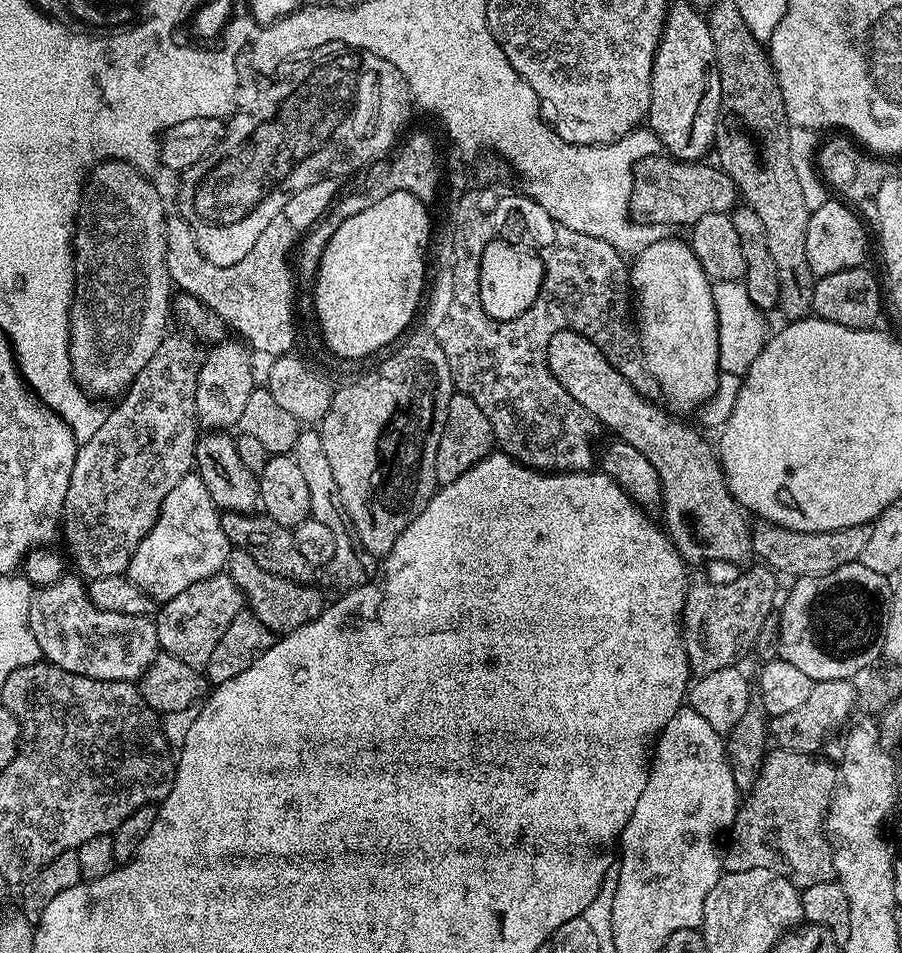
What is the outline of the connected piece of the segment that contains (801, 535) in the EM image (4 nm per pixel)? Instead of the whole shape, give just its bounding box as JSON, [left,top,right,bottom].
[751,519,871,578]

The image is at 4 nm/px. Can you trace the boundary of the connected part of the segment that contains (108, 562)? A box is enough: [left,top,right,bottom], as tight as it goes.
[62,335,202,581]

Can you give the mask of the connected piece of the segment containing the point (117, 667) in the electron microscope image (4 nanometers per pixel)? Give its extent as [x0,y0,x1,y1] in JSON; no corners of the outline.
[28,574,161,681]

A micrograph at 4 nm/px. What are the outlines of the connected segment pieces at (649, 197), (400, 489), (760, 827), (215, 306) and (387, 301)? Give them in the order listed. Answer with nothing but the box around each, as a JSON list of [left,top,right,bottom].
[[630,154,738,226],[318,334,454,558],[722,748,836,890],[164,214,298,358],[315,194,432,360]]

